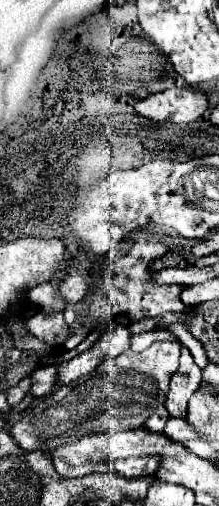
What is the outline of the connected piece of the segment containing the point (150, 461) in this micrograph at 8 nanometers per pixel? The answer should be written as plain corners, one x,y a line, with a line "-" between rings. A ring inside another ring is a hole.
141,455
117,461
115,473
121,477
151,477
157,469
159,461
155,455

